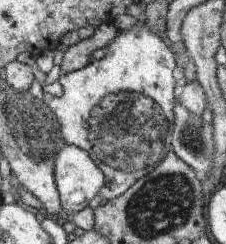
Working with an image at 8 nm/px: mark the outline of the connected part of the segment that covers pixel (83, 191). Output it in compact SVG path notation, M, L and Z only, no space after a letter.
M65 145L54 162L54 177L63 192L67 213L79 214L92 198L101 192L105 172L98 167L90 153L75 145Z

